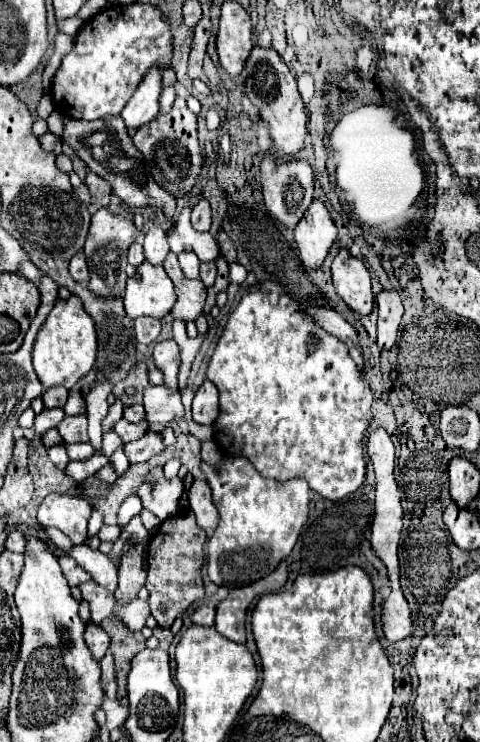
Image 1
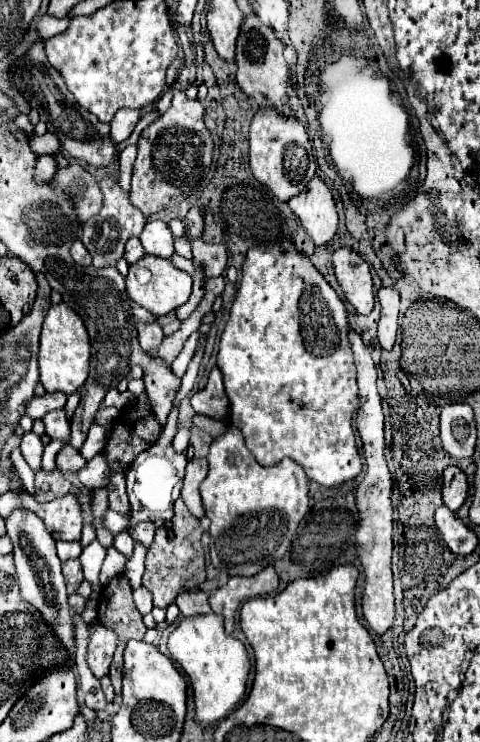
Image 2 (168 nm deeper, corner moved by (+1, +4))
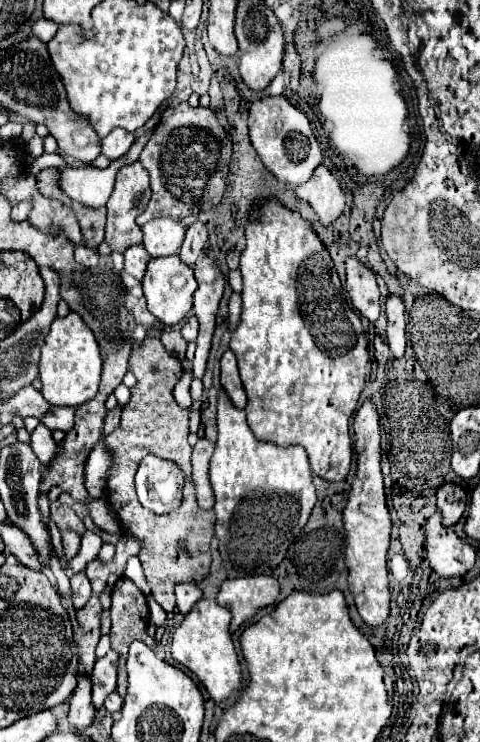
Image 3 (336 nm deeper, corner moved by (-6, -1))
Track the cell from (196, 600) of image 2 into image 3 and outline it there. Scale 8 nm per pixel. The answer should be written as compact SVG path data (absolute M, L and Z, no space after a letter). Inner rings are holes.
M189 582L189 584L177 584L175 596L177 596L177 608L179 608L179 612L181 614L187 614L193 608L193 604L199 598L203 598L203 592L199 590L197 584L191 584Z

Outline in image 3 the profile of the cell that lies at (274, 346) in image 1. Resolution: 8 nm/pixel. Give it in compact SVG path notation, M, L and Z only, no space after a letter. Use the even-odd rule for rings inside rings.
M269 198L263 202L255 202L253 204L259 212L259 216L249 214L249 224L245 228L245 238L247 238L247 246L241 252L241 274L243 274L243 314L241 314L241 322L237 326L237 332L233 332L231 336L231 350L237 356L239 362L239 374L247 392L247 422L253 430L255 436L259 436L259 440L271 440L277 446L289 446L289 444L301 444L307 450L309 456L309 464L311 470L325 478L325 480L343 480L351 468L351 438L349 438L349 420L357 410L357 402L365 384L365 376L367 376L367 364L369 364L369 342L365 336L365 330L361 326L359 316L351 310L351 306L345 300L337 270L333 266L333 260L325 248L325 244L321 242L321 238L317 236L317 232L313 230L311 222L307 222L299 212L285 208L281 202L277 202L277 198Z

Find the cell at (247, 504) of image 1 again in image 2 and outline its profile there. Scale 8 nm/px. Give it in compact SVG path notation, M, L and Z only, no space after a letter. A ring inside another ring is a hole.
M228 429L212 441L208 467L200 495L210 519L212 565L228 575L256 575L282 559L308 511L308 479L304 469L292 459L282 459L274 467L258 465L238 429Z

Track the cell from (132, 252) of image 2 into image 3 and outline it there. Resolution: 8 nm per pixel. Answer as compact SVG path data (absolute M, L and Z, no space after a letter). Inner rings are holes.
M143 244L131 246L123 256L125 256L125 266L123 266L123 270L125 270L127 274L131 274L133 278L141 280L143 274L145 274L145 270L147 270L147 262L149 262L149 258L151 258L151 256L145 252L145 246L143 246Z

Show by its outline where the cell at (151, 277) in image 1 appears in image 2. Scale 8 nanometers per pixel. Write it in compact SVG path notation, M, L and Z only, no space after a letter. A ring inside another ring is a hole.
M144 255L138 263L130 265L130 273L126 277L126 293L132 301L140 303L144 309L148 309L150 313L154 313L156 317L166 315L170 311L174 311L176 307L180 307L182 303L188 301L192 291L192 279L188 273L178 271L170 259L162 259L162 257L154 257L154 255Z

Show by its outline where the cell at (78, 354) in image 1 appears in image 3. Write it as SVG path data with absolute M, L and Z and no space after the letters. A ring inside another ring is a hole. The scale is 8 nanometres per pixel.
M71 312L65 318L51 322L49 334L43 340L39 356L39 378L43 382L43 396L51 406L79 406L97 394L101 376L101 356L91 328Z

